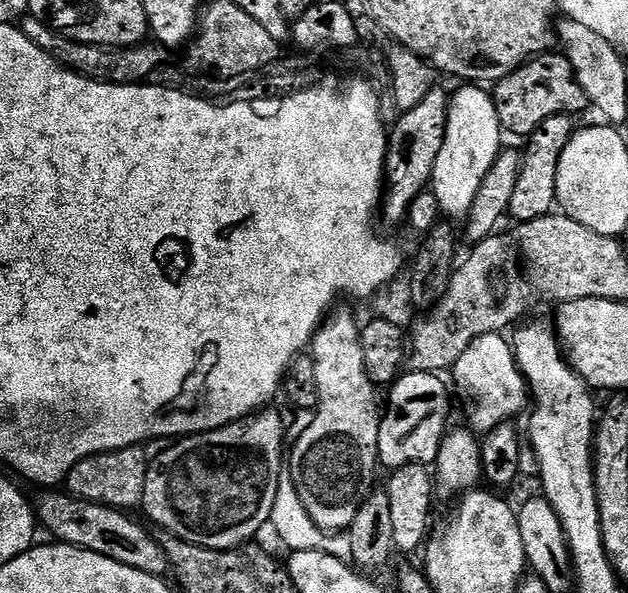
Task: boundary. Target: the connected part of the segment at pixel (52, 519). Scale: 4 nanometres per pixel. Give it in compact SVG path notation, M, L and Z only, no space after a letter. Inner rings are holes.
M47 489L36 504L36 520L49 529L56 542L71 544L87 551L100 553L119 564L129 565L139 572L164 576L168 572L167 558L162 544L135 520L127 517L124 510L90 503L88 499L76 499L59 489Z

